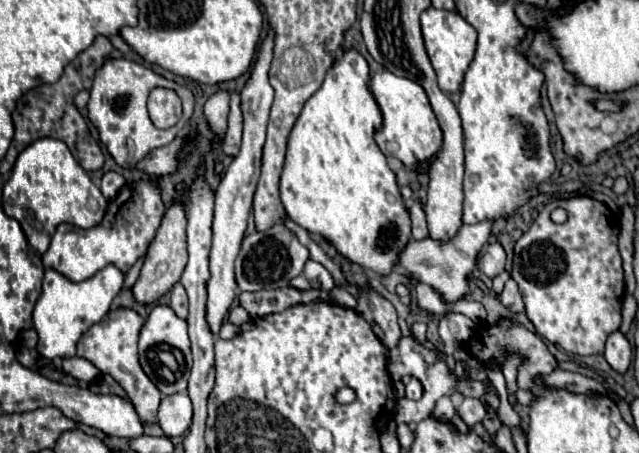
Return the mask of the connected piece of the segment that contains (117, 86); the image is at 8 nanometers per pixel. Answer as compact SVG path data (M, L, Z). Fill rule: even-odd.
M108 59L102 67L96 69L96 77L94 77L94 85L90 89L90 101L88 101L88 119L98 129L100 141L106 145L106 149L114 157L114 161L120 167L132 167L142 157L146 157L152 149L166 147L168 143L172 143L174 137L178 135L178 131L190 119L192 109L194 109L194 95L188 87L168 81L162 75L156 75L152 69L148 69L136 61ZM160 85L176 91L178 97L182 99L182 107L184 107L180 121L170 129L154 127L154 123L148 117L148 109L146 109L148 93Z

